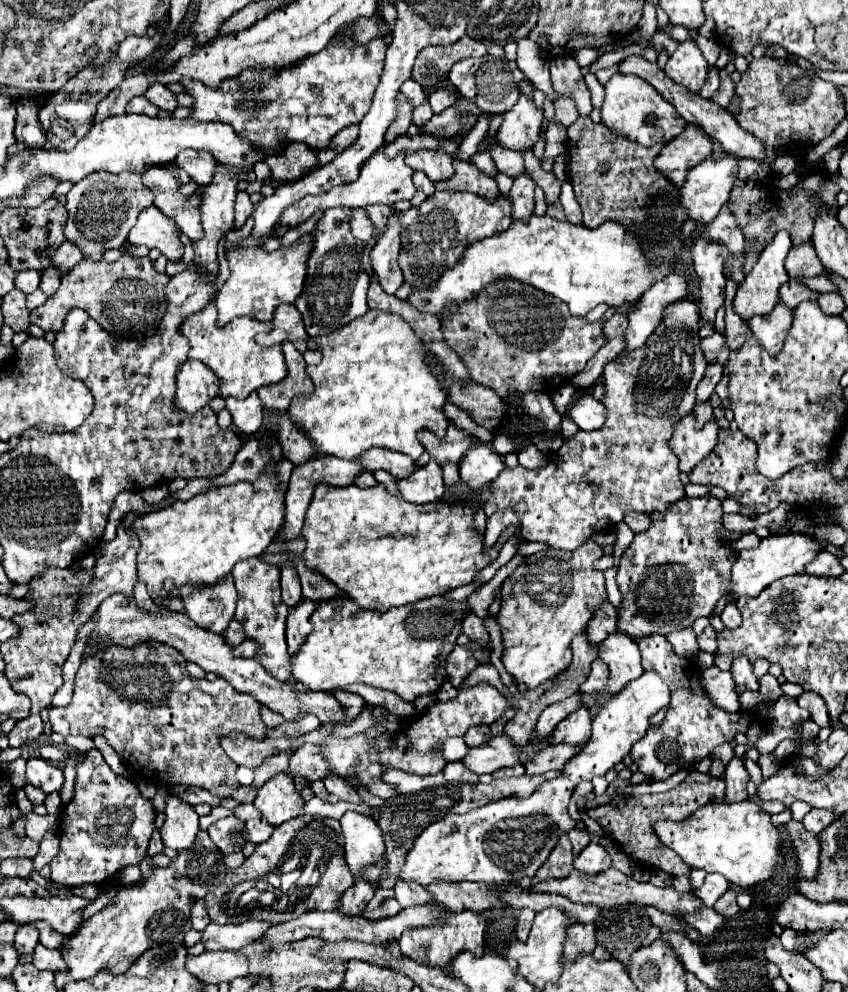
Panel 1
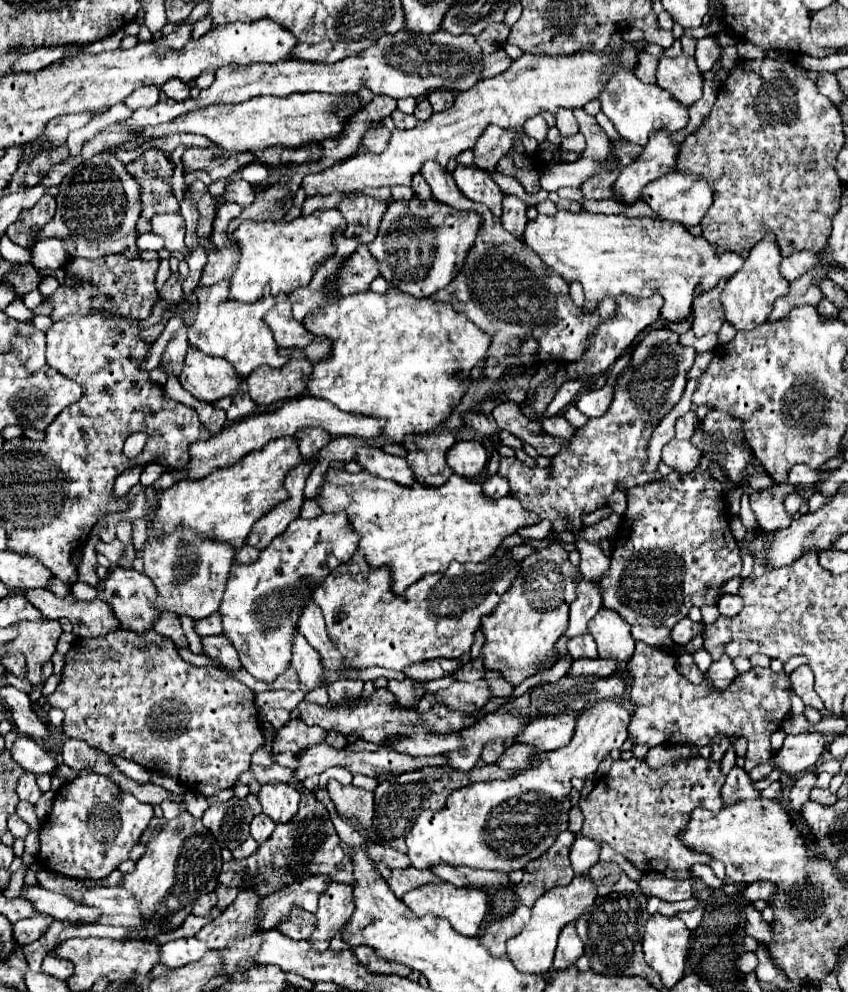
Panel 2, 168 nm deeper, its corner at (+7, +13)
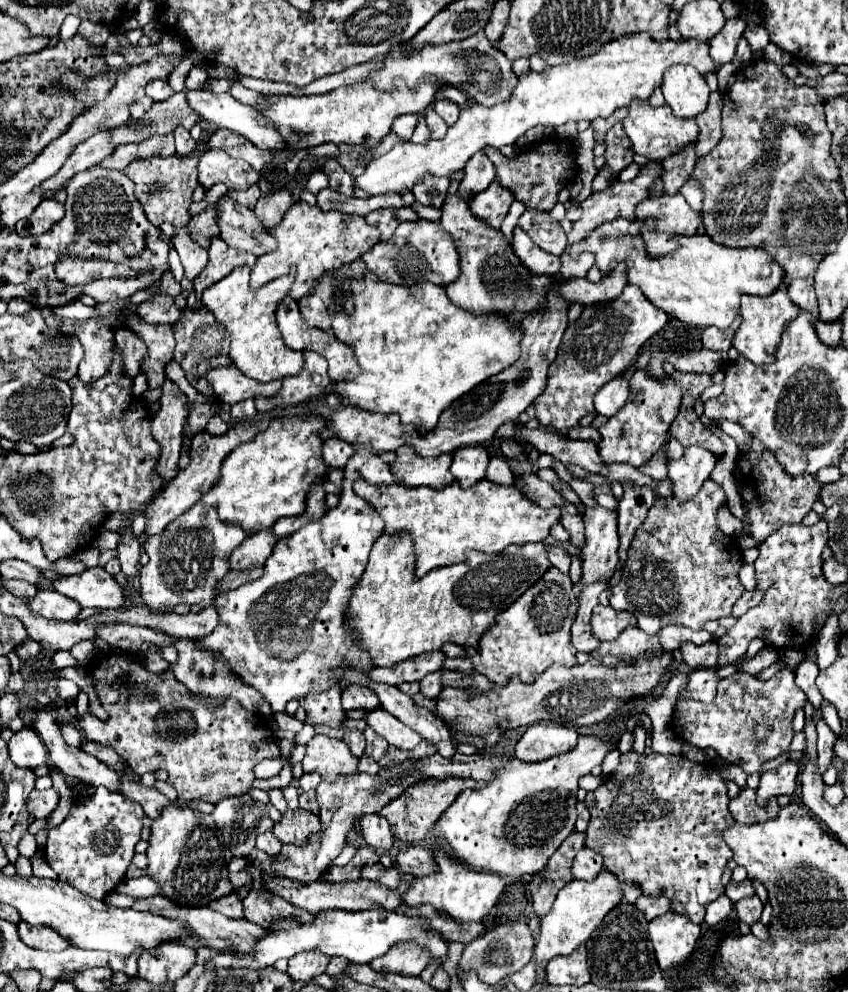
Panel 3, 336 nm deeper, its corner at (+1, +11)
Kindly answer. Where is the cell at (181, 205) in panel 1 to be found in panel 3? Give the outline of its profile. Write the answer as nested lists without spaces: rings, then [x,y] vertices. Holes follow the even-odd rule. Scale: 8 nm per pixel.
[[[227,195],[219,199],[219,229],[219,237],[233,249],[249,251],[257,257],[277,247],[277,241],[269,235],[267,227],[257,219],[253,209],[235,203]]]

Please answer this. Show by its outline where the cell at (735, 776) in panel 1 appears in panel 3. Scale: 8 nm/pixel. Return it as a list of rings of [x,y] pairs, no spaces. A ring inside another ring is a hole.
[[[743,789],[741,795],[729,803],[729,811],[737,823],[753,825],[753,823],[773,819],[779,811],[779,805],[777,805],[777,801],[773,801],[767,809],[759,809],[759,805],[755,805],[755,791]]]

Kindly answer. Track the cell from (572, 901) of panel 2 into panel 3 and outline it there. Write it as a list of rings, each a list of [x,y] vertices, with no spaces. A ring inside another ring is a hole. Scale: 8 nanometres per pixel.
[[[603,869],[595,881],[579,881],[579,879],[575,879],[569,885],[565,885],[557,895],[551,913],[541,917],[539,943],[537,943],[537,949],[535,949],[537,965],[547,965],[547,961],[551,957],[573,953],[579,945],[583,945],[591,937],[593,929],[597,929],[601,925],[605,915],[611,909],[615,909],[619,905],[619,901],[623,901],[621,883],[607,869]]]

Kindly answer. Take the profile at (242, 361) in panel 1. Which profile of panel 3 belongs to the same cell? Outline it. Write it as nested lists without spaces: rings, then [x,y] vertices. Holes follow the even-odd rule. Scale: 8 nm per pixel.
[[[237,267],[231,275],[223,277],[203,293],[203,305],[215,313],[217,321],[231,333],[231,359],[237,369],[247,377],[261,383],[285,379],[287,375],[299,375],[303,369],[303,353],[289,349],[281,337],[275,321],[275,311],[289,295],[295,277],[285,275],[269,281],[259,289],[249,287],[249,267]]]

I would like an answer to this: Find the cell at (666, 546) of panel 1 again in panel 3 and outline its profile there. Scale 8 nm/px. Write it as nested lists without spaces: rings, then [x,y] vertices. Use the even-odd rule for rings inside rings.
[[[707,479],[699,489],[699,493],[687,503],[675,501],[675,497],[671,497],[671,501],[667,501],[665,507],[663,501],[659,501],[657,497],[645,521],[635,531],[635,537],[629,547],[627,565],[621,573],[621,581],[611,589],[609,605],[619,611],[635,613],[639,621],[639,629],[643,629],[647,635],[657,635],[667,625],[703,629],[707,621],[731,615],[733,603],[745,591],[739,581],[739,569],[743,561],[737,541],[733,537],[723,535],[715,525],[717,509],[721,503],[725,503],[725,493],[711,479]]]

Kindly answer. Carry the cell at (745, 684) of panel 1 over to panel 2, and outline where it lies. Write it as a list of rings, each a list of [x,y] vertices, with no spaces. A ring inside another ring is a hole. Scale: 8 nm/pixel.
[[[723,655],[719,661],[715,661],[713,665],[711,665],[711,669],[707,671],[707,677],[713,681],[713,685],[717,687],[717,689],[725,689],[725,687],[729,687],[733,681],[735,681],[735,677],[737,677],[739,673],[737,673],[737,669],[735,669],[735,665],[733,665],[733,659],[729,657],[729,655]]]

